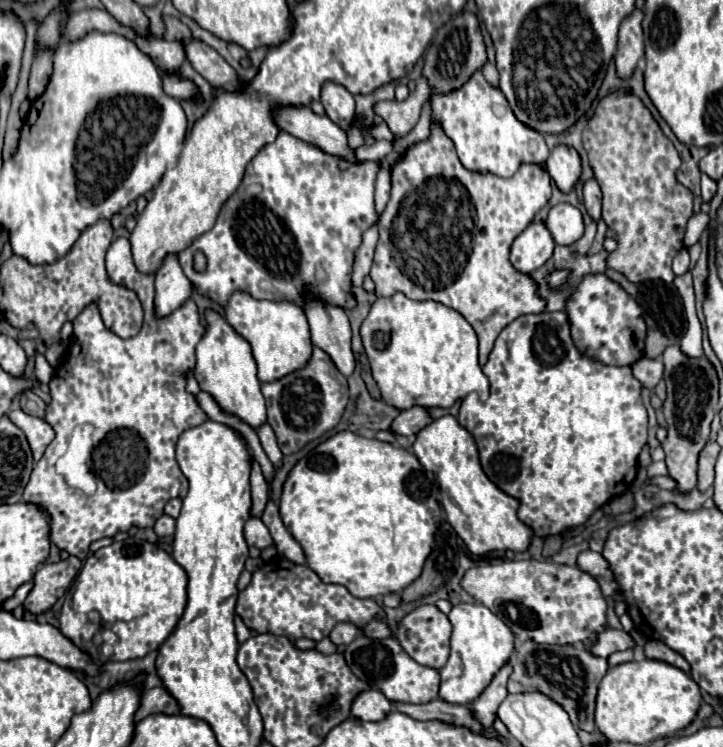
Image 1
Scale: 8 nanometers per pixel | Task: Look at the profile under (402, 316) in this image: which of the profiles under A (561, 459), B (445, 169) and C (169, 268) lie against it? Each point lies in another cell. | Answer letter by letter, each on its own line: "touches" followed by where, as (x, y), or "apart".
A: touches (477, 392)
B: touches (443, 305)
C: apart

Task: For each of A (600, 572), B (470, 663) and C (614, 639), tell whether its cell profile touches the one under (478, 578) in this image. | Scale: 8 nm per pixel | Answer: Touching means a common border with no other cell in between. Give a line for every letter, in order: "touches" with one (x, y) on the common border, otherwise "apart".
A: touches (592, 578)
B: touches (499, 618)
C: touches (595, 636)

